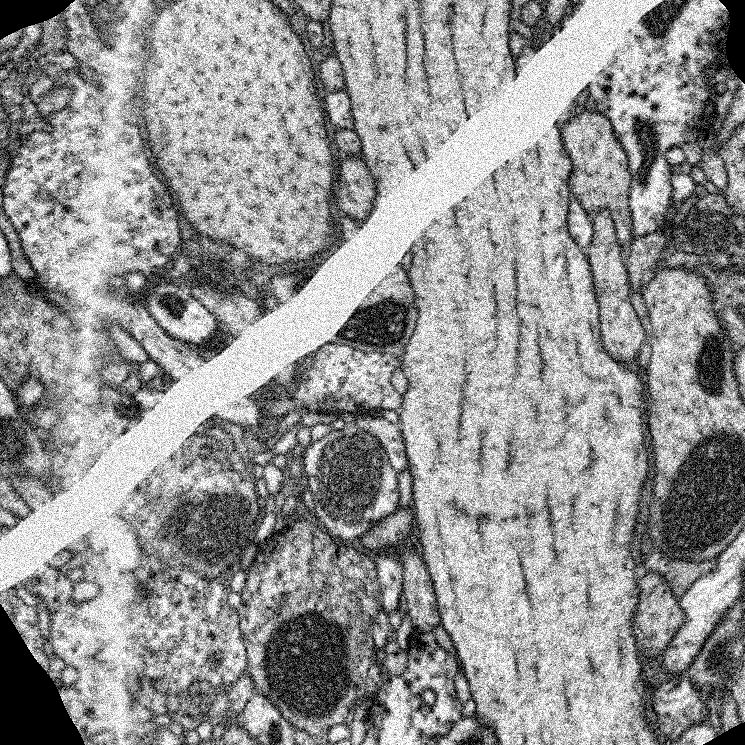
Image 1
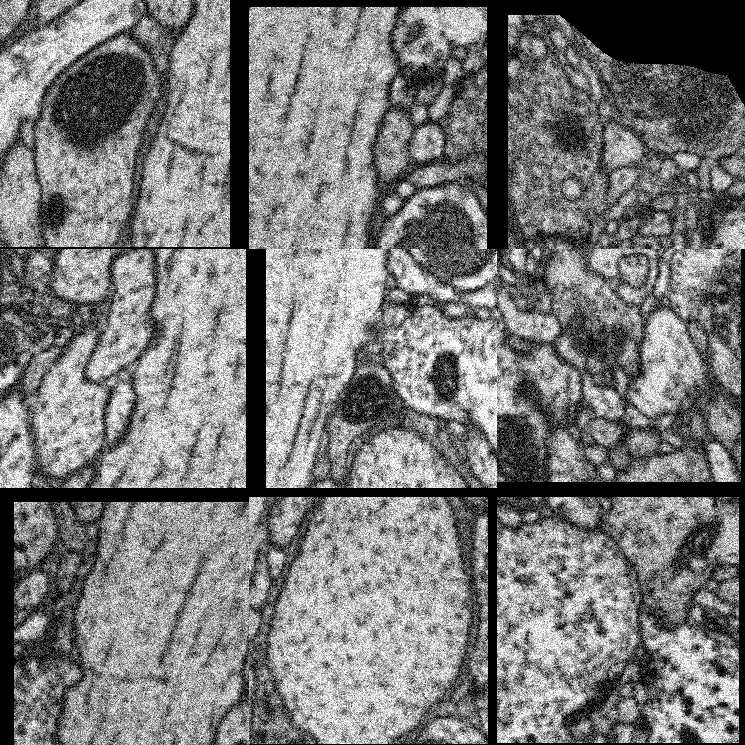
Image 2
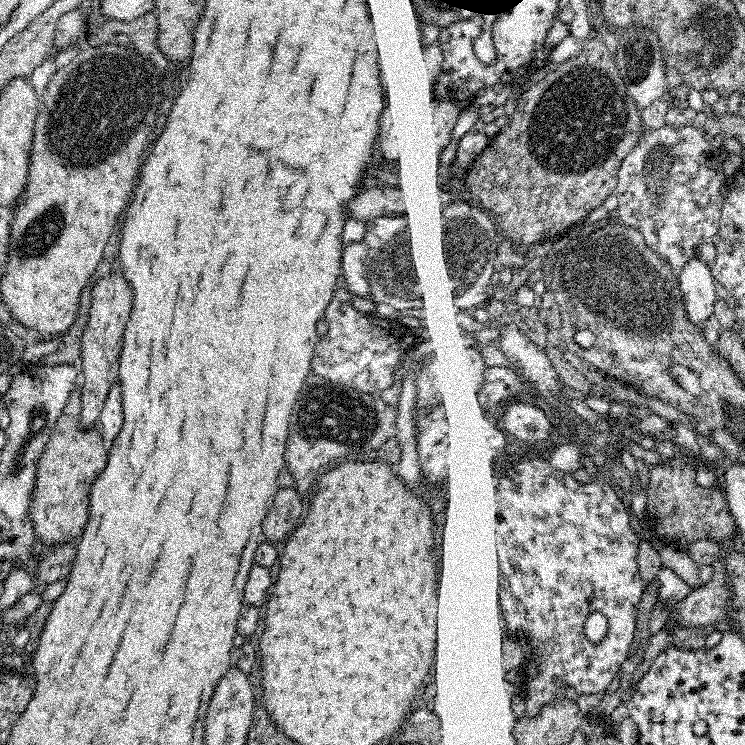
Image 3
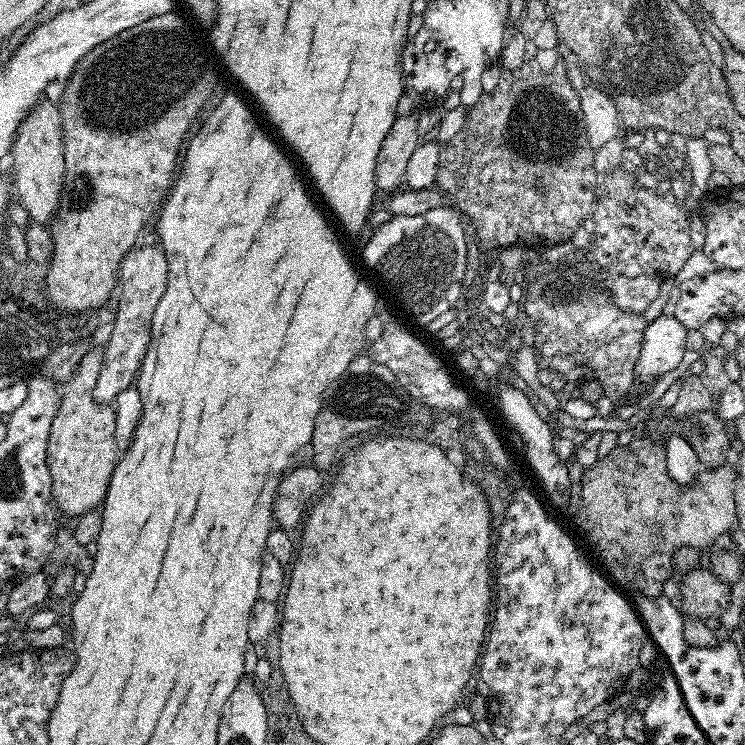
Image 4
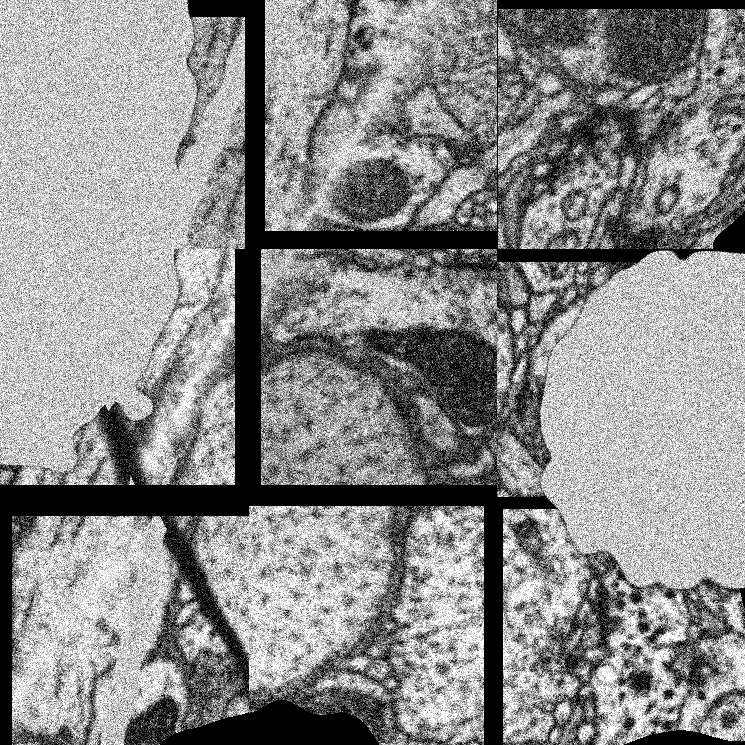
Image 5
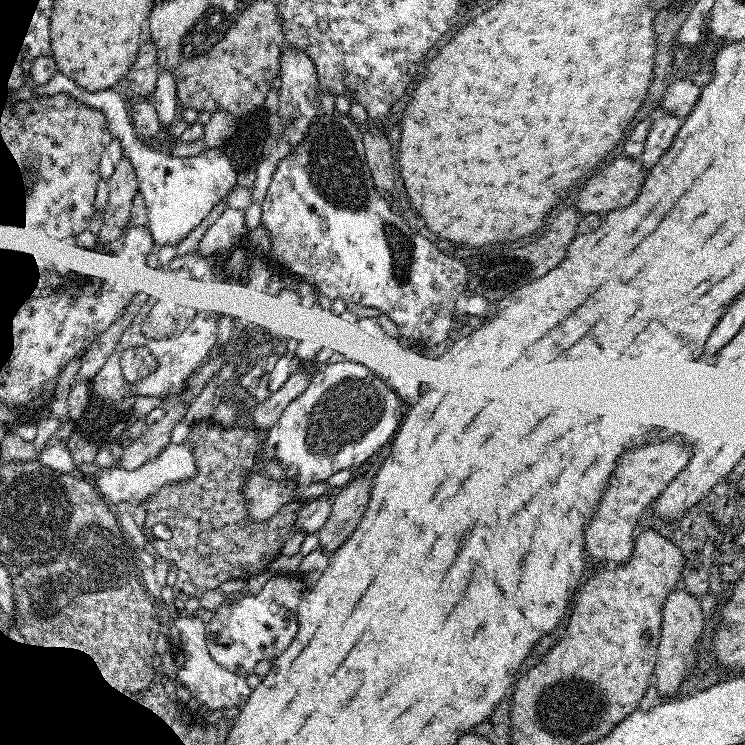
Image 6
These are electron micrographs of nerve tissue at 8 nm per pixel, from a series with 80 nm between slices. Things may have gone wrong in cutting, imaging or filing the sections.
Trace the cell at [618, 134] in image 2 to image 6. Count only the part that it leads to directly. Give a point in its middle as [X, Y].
[175, 461]

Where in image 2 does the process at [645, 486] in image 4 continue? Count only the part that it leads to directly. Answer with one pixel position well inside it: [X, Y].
[669, 515]

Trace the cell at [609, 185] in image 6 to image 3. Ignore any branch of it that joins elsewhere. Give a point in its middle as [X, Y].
[283, 516]

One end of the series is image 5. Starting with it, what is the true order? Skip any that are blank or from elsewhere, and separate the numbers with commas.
5, 6, 2, 4, 1, 3

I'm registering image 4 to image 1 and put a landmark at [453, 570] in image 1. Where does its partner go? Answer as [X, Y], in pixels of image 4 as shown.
[356, 145]

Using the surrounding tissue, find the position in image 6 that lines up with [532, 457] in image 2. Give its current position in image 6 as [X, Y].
[324, 153]

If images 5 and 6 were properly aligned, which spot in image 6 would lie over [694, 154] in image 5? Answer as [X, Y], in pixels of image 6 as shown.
[19, 369]

